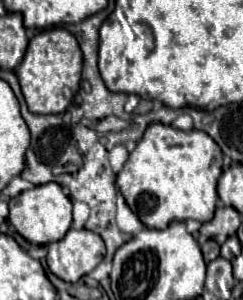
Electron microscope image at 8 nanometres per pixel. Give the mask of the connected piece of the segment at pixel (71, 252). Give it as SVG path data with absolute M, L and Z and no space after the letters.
M69 230L61 240L49 244L49 270L65 282L77 282L89 274L105 256L105 242L91 230Z

